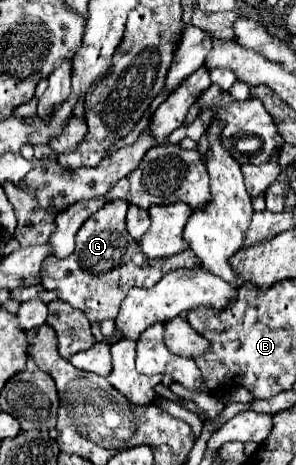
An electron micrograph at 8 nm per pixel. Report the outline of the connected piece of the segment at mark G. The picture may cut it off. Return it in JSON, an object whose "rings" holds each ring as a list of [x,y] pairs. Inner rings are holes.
{"rings":[[[126,200],[106,202],[82,224],[76,234],[76,250],[68,258],[60,260],[56,256],[48,256],[42,264],[40,284],[46,290],[54,290],[60,300],[82,310],[88,320],[116,320],[120,302],[132,286],[154,286],[170,270],[194,268],[200,264],[200,260],[192,256],[192,250],[184,250],[164,260],[148,260],[140,252],[138,242],[126,230],[126,210]]]}

